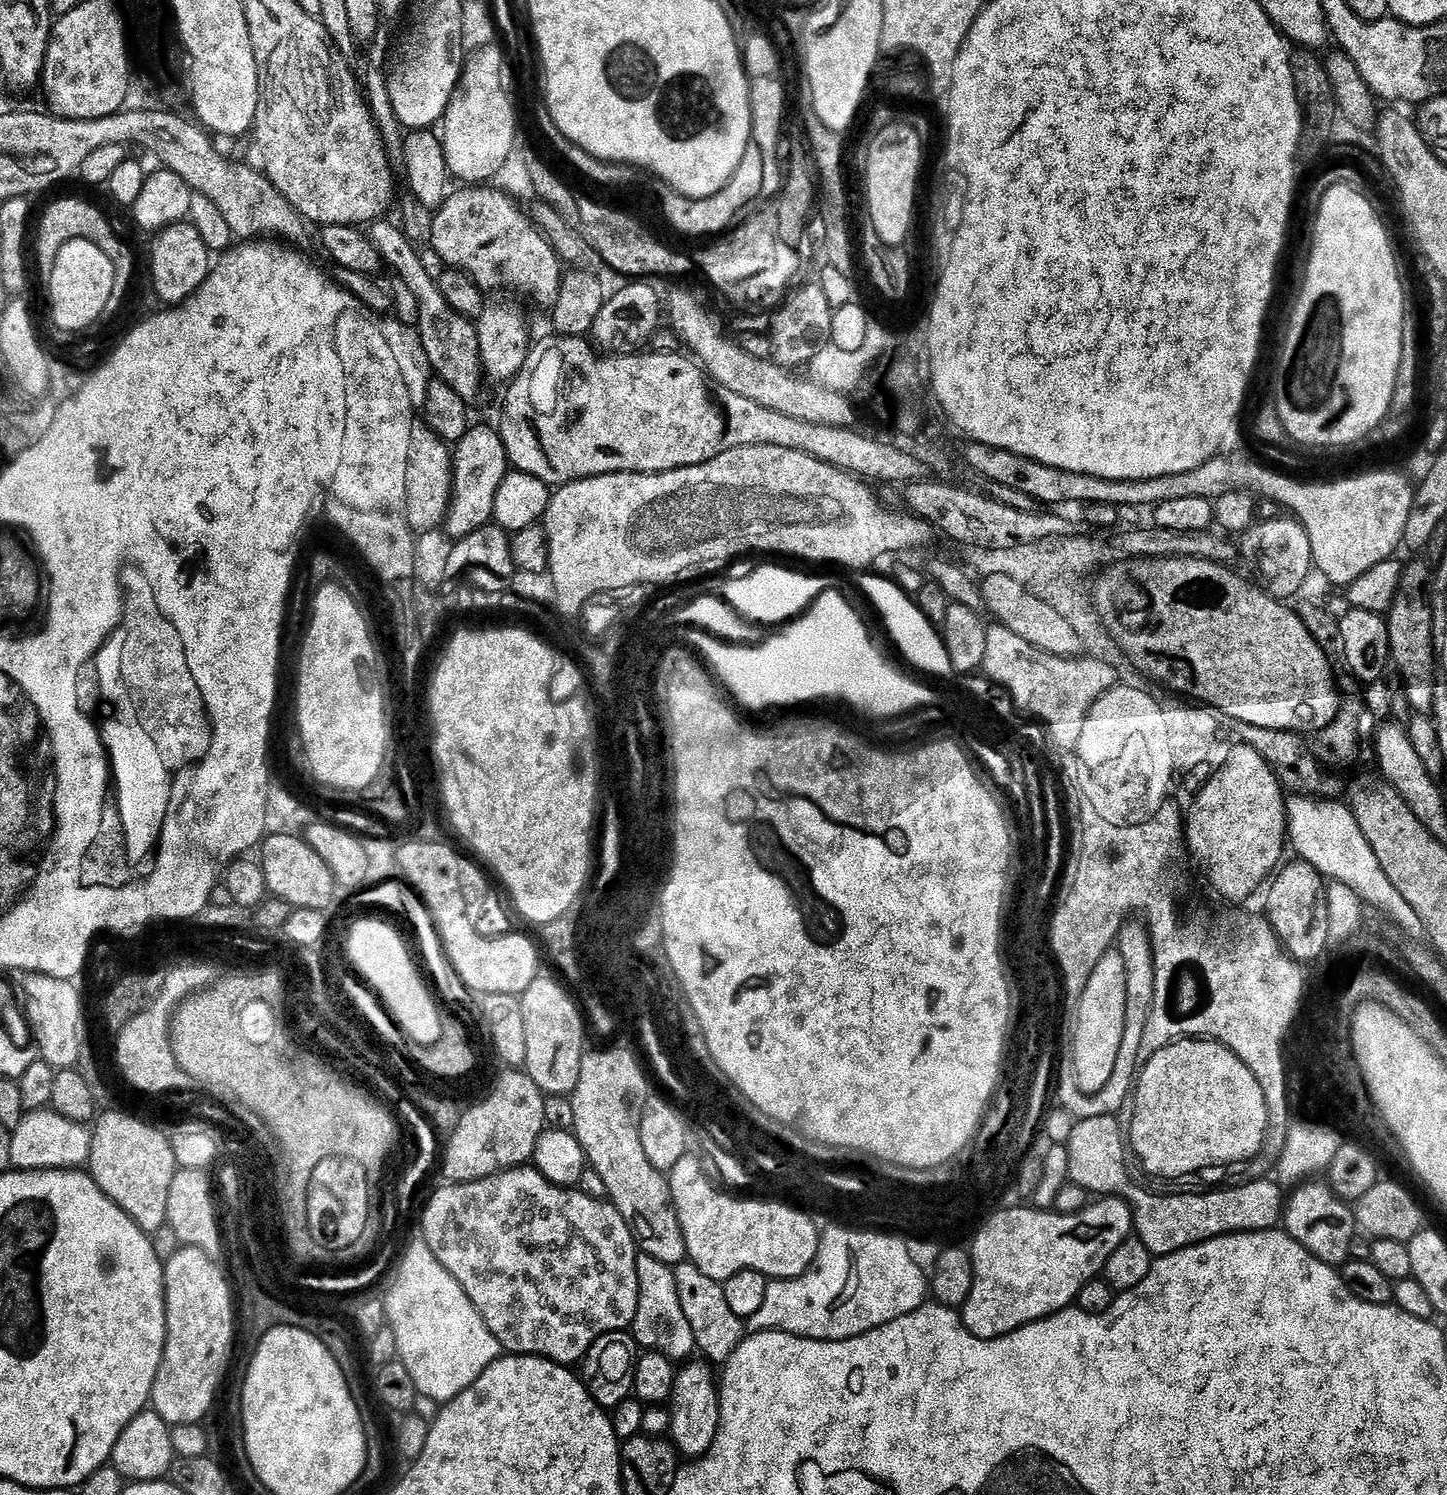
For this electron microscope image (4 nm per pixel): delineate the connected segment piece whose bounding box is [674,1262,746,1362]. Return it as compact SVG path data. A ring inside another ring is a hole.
M685 1262L675 1265L676 1285L678 1286L678 1298L682 1302L682 1311L686 1313L686 1322L690 1322L690 1330L694 1330L697 1349L709 1356L709 1361L723 1362L732 1355L732 1351L740 1345L740 1341L746 1335L745 1321L730 1310L726 1302L726 1294L721 1281L702 1274L696 1265Z

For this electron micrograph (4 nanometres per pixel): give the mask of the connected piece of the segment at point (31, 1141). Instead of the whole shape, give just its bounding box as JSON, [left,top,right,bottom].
[8,1110,92,1172]

